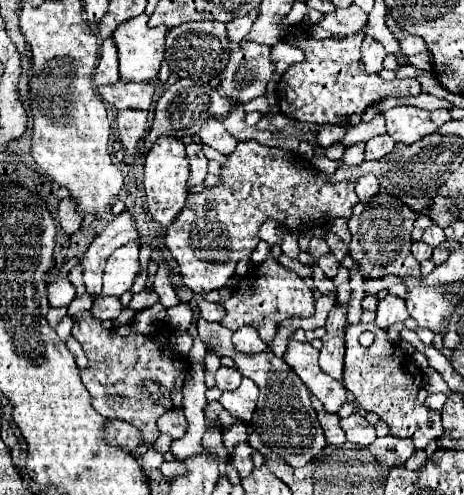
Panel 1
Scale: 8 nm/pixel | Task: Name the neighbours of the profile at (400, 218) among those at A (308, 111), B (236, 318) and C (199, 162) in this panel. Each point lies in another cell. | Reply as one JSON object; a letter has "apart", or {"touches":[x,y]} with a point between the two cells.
{"A":"apart","B":"apart","C":"apart"}

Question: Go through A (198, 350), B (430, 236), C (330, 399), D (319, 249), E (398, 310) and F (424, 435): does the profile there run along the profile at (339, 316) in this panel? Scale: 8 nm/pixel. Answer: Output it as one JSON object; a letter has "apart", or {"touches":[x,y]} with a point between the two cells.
{"A":"apart","B":"apart","C":{"touches":[325,371]},"D":"apart","E":"apart","F":{"touches":[344,351]}}

